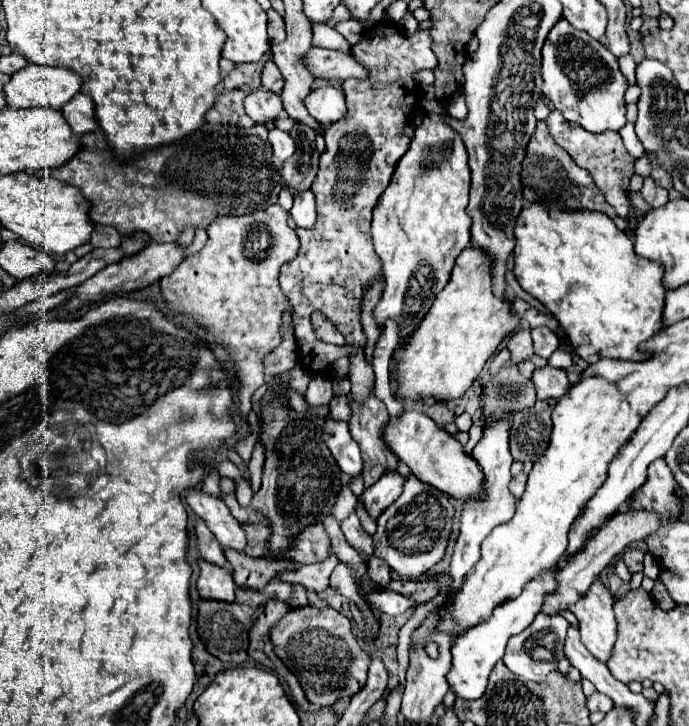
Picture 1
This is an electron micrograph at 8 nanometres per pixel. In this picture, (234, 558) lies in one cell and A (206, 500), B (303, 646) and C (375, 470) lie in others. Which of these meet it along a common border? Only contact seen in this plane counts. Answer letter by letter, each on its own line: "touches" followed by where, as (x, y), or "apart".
A: touches (232, 549)
B: apart
C: apart

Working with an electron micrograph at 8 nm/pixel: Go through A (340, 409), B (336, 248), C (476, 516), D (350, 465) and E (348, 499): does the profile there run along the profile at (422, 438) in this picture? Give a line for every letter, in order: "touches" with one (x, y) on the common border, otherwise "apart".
A: apart
B: apart
C: touches (482, 480)
D: apart
E: apart

